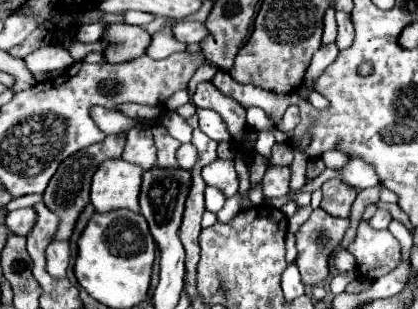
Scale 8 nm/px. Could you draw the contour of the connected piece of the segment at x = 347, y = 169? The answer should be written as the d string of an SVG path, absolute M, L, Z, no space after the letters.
M348 159L348 163L342 169L324 169L316 179L312 179L314 187L310 187L310 181L308 181L308 183L304 183L302 189L314 189L316 191L330 179L342 179L344 183L354 185L358 189L378 185L378 175L376 175L374 167L370 167L370 163L366 163L364 159Z

